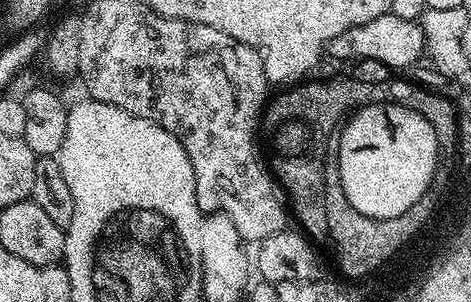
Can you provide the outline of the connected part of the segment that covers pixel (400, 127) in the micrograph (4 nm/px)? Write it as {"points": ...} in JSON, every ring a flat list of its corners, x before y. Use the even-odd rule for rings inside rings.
{"points":[[364,105,342,126,337,145,338,141,339,182,343,184,349,203,353,203,361,215,377,219,396,217,409,211,409,207,413,207,413,203,417,203,431,189,431,180,439,162,438,139,433,127,417,111,401,105]]}

